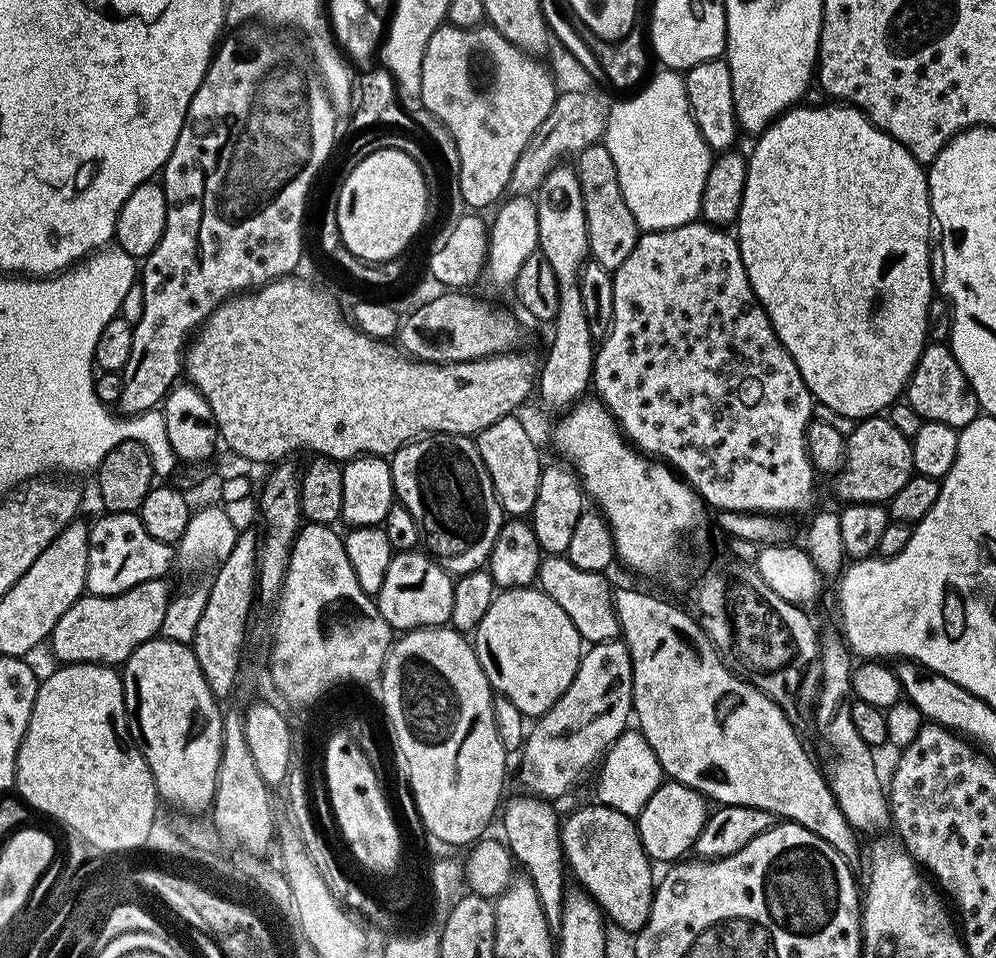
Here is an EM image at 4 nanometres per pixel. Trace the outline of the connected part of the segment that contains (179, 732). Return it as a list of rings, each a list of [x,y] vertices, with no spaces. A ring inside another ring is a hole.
[[[157,638],[155,640],[147,640],[138,646],[138,650],[134,650],[134,654],[130,654],[130,658],[124,661],[122,665],[122,679],[124,681],[124,701],[126,702],[126,710],[128,711],[128,729],[132,735],[133,742],[140,748],[140,753],[146,758],[146,762],[152,771],[152,777],[156,783],[156,791],[161,797],[164,796],[168,800],[172,800],[172,804],[176,808],[185,808],[188,812],[200,812],[211,805],[212,800],[216,796],[216,779],[218,778],[218,766],[221,758],[221,746],[224,741],[224,715],[220,710],[218,698],[210,690],[210,686],[206,682],[206,678],[202,674],[202,670],[198,666],[198,658],[193,654],[191,647],[182,642],[174,642]]]

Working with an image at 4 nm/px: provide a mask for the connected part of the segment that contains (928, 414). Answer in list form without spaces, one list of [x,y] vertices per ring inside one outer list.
[[[929,343],[925,347],[920,355],[920,361],[916,363],[916,368],[908,380],[906,403],[924,420],[942,422],[957,430],[965,428],[978,415],[976,396],[947,343]]]

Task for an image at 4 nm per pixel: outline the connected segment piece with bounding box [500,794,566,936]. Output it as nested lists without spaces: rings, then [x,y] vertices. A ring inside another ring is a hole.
[[[531,794],[523,795],[505,803],[500,819],[502,818],[503,824],[510,828],[508,845],[513,861],[526,870],[525,875],[535,888],[548,929],[551,935],[556,936],[561,930],[566,889],[566,882],[564,882],[566,860],[563,855],[560,820],[559,818],[557,820],[553,810],[555,807],[549,801]],[[516,848],[524,848],[524,850],[516,850]]]

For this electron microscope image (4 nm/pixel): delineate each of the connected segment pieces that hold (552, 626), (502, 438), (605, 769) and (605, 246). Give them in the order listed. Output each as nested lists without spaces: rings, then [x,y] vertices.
[[[536,586],[497,591],[489,609],[476,626],[474,647],[478,662],[486,678],[492,683],[493,693],[510,698],[510,702],[514,702],[514,706],[518,706],[518,710],[526,718],[543,716],[554,706],[554,702],[558,702],[558,698],[562,698],[570,682],[574,682],[574,674],[582,655],[580,635],[578,630],[574,630],[574,622],[570,622],[566,610],[562,610],[562,606],[554,602],[554,598],[550,598]]]
[[[513,414],[494,422],[494,426],[486,426],[486,430],[475,433],[474,439],[478,454],[482,454],[482,462],[486,462],[486,470],[490,470],[490,478],[494,482],[494,490],[505,513],[512,518],[527,517],[534,510],[534,498],[538,498],[540,485],[540,469],[542,459],[528,428]]]
[[[625,730],[614,743],[608,747],[599,765],[600,777],[596,780],[595,799],[599,803],[610,806],[622,814],[633,818],[639,816],[646,802],[654,796],[654,790],[665,783],[666,777],[650,742],[638,730]]]
[[[604,143],[592,144],[578,153],[574,167],[576,177],[580,179],[582,202],[586,210],[591,259],[598,261],[603,268],[614,270],[622,266],[626,258],[630,258],[630,250],[634,250],[636,239],[642,235],[641,229],[636,227],[634,214],[630,214],[630,206],[626,206],[626,198],[622,198],[622,186],[618,186],[614,158],[610,158],[610,150]]]

